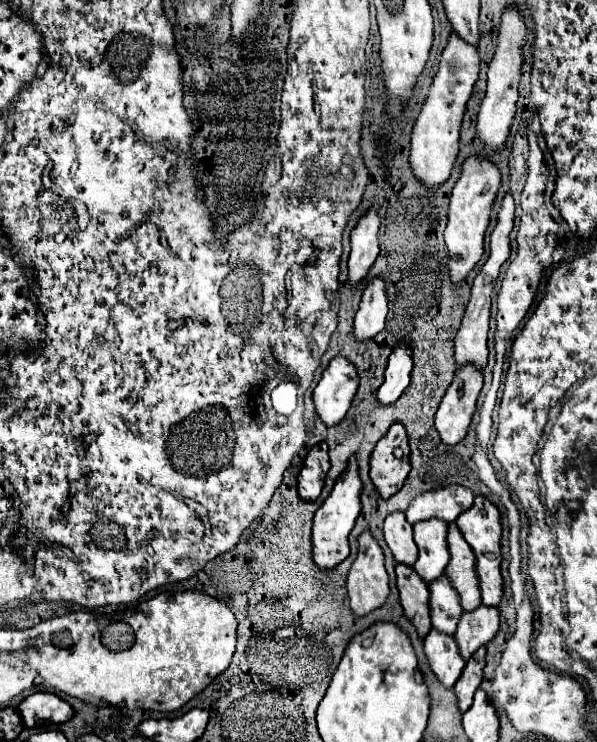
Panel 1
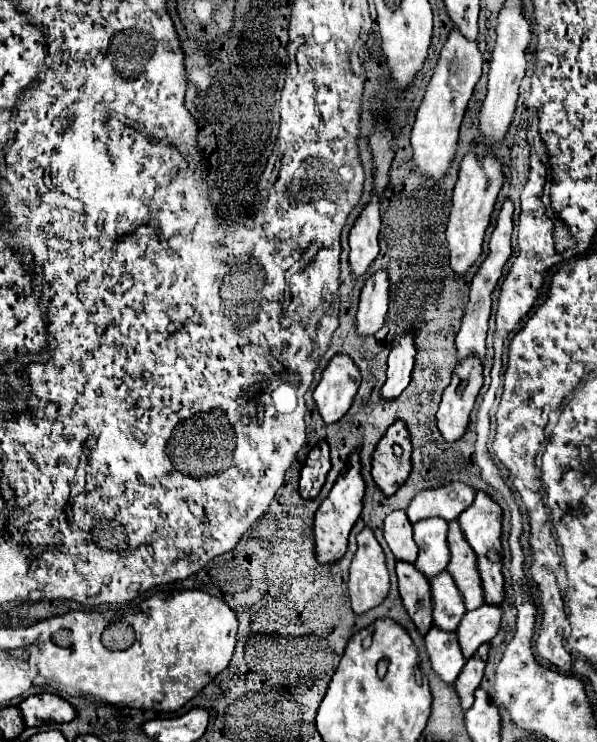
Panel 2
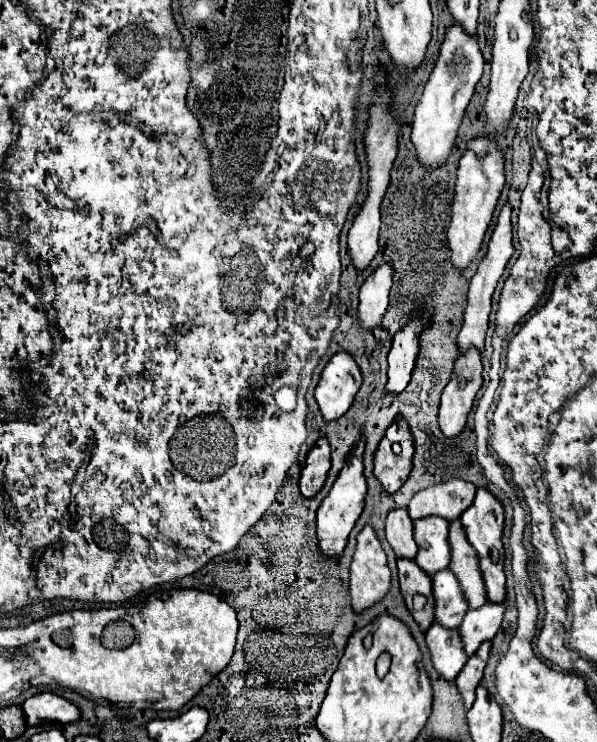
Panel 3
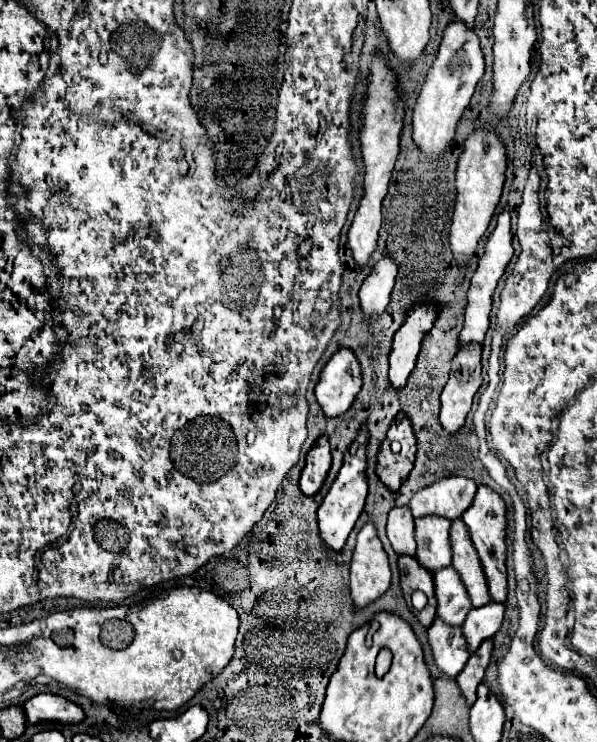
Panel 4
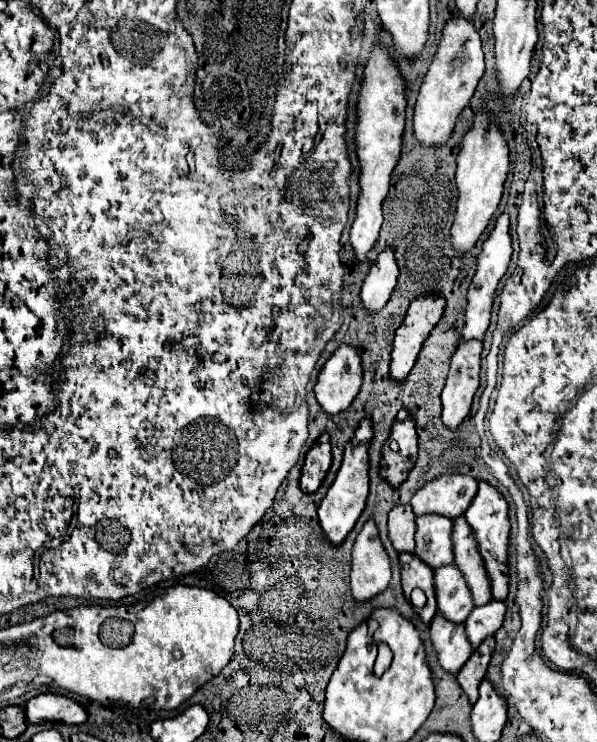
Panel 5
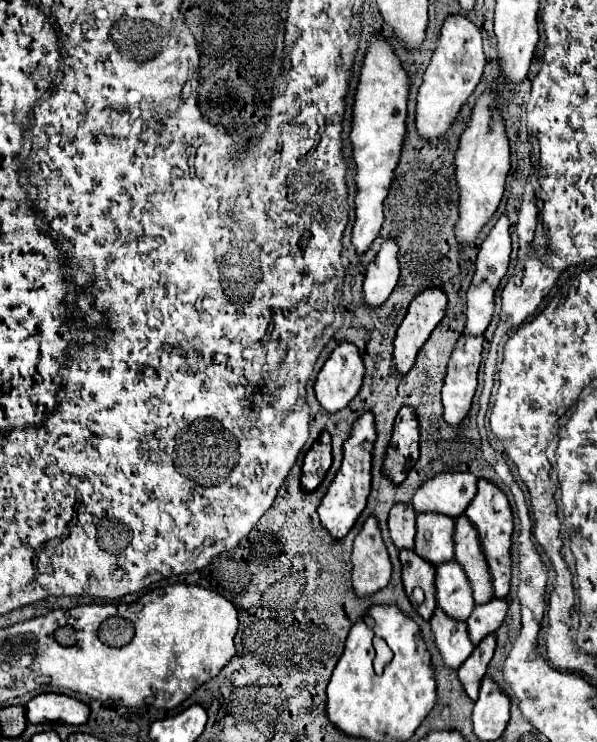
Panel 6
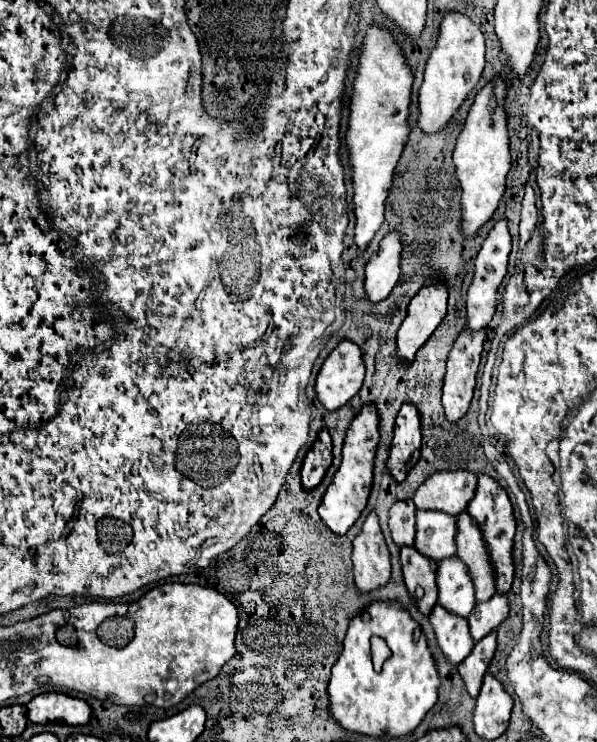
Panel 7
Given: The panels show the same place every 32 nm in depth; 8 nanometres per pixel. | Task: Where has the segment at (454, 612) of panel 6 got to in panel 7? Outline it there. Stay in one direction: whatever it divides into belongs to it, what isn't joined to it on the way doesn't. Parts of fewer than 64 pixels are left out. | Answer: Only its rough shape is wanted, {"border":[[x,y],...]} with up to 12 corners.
{"border":[[464,562],[438,564],[438,604],[468,618],[476,598]]}

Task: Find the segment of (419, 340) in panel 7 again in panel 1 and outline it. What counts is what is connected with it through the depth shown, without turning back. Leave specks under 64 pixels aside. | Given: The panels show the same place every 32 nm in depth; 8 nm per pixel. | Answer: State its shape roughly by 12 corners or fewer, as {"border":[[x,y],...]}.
{"border":[[400,344],[388,358],[376,398],[396,402],[410,384],[412,352]]}

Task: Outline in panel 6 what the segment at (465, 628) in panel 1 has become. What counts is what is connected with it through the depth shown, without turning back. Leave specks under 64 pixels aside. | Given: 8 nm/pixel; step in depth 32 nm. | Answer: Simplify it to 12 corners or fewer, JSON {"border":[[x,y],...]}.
{"border":[[506,600],[474,606],[466,620],[468,634],[478,646],[500,628]]}

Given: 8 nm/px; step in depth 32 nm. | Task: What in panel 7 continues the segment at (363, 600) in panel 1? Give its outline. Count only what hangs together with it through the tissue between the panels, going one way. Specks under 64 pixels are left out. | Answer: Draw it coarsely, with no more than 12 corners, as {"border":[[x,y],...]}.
{"border":[[372,512],[352,550],[360,592],[390,580],[390,554]]}

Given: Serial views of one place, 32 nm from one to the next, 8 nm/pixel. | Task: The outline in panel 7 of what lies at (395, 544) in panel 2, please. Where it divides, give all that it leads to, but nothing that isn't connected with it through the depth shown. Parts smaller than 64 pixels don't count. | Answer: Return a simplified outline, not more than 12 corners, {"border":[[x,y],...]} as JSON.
{"border":[[412,500],[390,508],[390,532],[398,548],[414,546]]}

